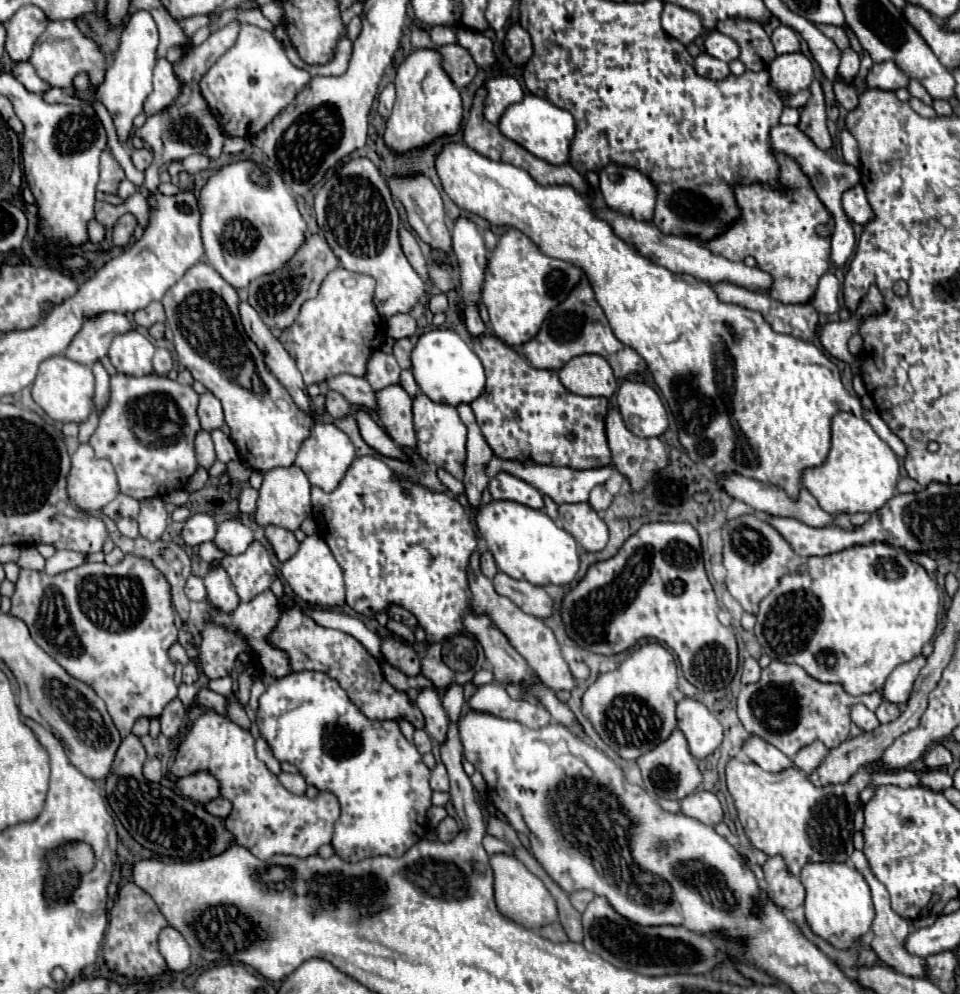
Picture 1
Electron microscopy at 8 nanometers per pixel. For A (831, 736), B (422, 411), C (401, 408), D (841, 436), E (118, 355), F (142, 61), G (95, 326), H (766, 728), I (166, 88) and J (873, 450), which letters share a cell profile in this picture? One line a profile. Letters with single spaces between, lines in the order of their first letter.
A H
B
C
D J
E
F
G
I

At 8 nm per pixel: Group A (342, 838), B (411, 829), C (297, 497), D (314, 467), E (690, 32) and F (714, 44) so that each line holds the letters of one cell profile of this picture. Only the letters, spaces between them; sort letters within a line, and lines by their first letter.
A B
C
D
E
F

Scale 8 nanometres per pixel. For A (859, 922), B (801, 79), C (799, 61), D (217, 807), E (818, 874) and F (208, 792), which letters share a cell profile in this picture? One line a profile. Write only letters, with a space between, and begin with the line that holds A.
A E
B C
D
F

